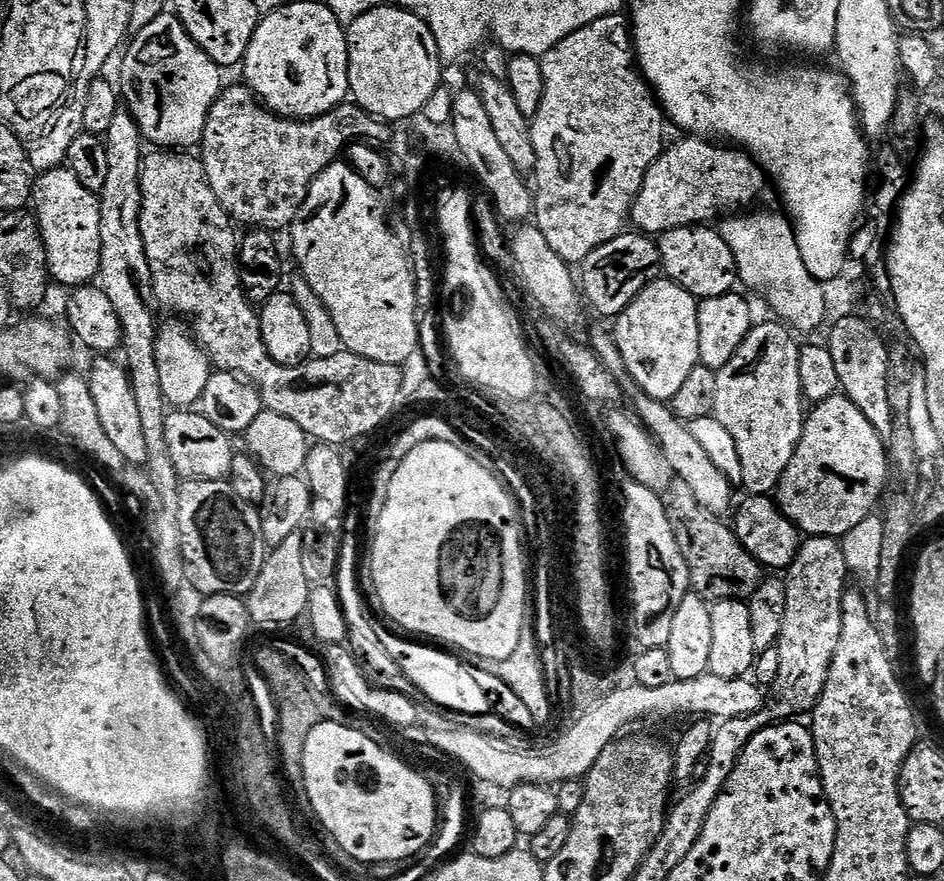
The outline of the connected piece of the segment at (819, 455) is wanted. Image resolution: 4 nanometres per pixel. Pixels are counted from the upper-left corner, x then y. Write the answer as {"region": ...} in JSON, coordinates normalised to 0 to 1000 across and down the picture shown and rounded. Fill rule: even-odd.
{"region":[[[885,447],[878,451],[877,454],[873,454],[865,457],[863,462],[855,469],[852,479],[852,491],[850,497],[845,502],[845,506],[841,511],[841,520],[837,520],[837,529],[833,529],[831,540],[826,545],[826,552],[824,555],[824,571],[826,573],[826,580],[847,600],[849,605],[856,608],[885,608],[887,611],[893,611],[898,603],[904,602],[905,597],[908,597],[914,589],[925,585],[926,575],[928,572],[933,571],[936,562],[938,549],[941,547],[941,511],[939,502],[931,495],[926,484],[918,478],[917,471],[913,470],[913,465],[906,460],[903,454],[894,447]]]}

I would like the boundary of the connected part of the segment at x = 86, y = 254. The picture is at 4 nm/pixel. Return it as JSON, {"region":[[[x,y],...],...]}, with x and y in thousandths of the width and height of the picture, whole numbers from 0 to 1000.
{"region":[[[70,188],[43,196],[35,208],[34,234],[49,279],[52,314],[70,327],[88,326],[107,310],[106,226]]]}

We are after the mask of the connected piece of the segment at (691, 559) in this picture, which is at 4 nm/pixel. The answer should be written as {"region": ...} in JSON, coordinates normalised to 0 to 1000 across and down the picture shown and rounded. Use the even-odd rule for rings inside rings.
{"region":[[[716,543],[702,560],[703,585],[713,599],[718,624],[730,644],[732,671],[745,681],[782,681],[792,683],[811,657],[810,646],[782,615],[779,603],[771,599],[750,577],[745,577],[735,556],[726,545]]]}

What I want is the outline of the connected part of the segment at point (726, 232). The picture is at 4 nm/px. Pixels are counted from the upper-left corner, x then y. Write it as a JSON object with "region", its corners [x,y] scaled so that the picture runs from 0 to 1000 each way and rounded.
{"region":[[[800,241],[775,243],[761,254],[763,269],[769,279],[773,279],[773,288],[778,288],[783,321],[802,331],[827,359],[823,360],[840,373],[856,377],[869,367],[873,368],[872,325],[870,319],[861,316],[858,306],[854,306],[854,297],[850,297],[850,284],[845,284],[839,251],[831,243],[821,245],[818,241]]]}

